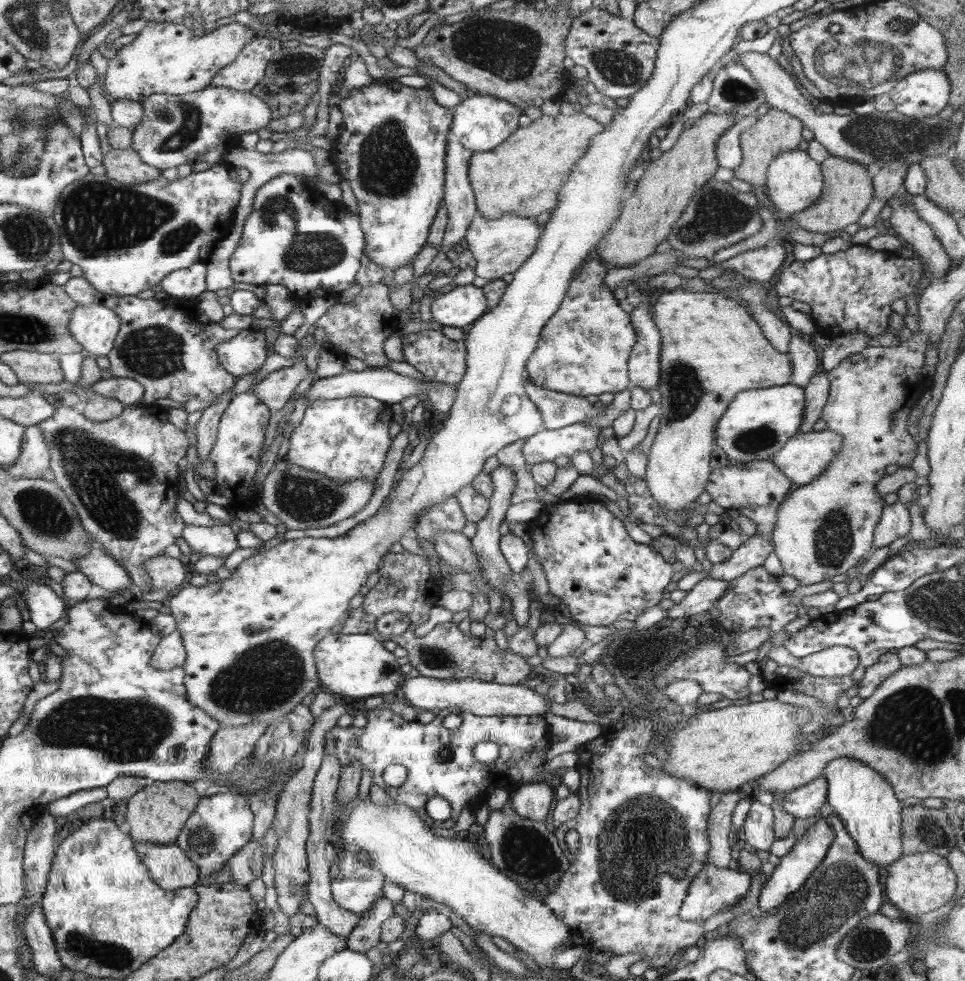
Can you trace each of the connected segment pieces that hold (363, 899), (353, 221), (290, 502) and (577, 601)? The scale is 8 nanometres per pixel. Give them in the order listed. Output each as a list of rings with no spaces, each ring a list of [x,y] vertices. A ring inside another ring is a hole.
[[[345,850],[342,854],[334,855],[334,858],[329,872],[334,900],[341,908],[356,913],[358,916],[370,912],[370,909],[374,908],[375,902],[379,898],[383,898],[382,888],[384,888],[387,878],[352,851]]]
[[[291,173],[281,174],[280,176],[276,176],[272,178],[272,180],[265,182],[259,188],[258,194],[254,195],[252,201],[250,214],[243,224],[244,232],[242,232],[240,244],[232,253],[229,262],[231,277],[235,282],[256,284],[256,286],[270,284],[284,285],[296,298],[301,299],[303,303],[307,303],[313,298],[320,298],[320,296],[330,297],[337,295],[355,284],[354,276],[358,274],[360,258],[362,258],[362,253],[365,252],[365,232],[361,228],[361,220],[359,219],[359,216],[349,211],[342,201],[329,201],[318,190],[311,188],[309,183]]]
[[[283,458],[270,469],[259,498],[266,509],[280,519],[280,523],[286,524],[286,528],[306,530],[326,528],[360,513],[369,504],[374,488],[376,481],[370,479],[356,479],[340,484],[326,475],[308,471]]]
[[[579,499],[575,502],[545,506],[543,514],[531,523],[532,546],[540,568],[546,574],[550,592],[566,604],[576,622],[590,626],[610,626],[616,620],[635,620],[646,610],[662,600],[664,589],[672,582],[675,574],[659,551],[650,545],[635,542],[626,532],[624,525],[604,502]]]

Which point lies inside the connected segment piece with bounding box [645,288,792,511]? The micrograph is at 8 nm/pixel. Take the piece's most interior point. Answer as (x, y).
(712, 348)

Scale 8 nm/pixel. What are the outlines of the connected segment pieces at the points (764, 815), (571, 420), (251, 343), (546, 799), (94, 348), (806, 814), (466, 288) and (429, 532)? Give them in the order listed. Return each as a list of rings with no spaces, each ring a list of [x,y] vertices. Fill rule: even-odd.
[[[752,798],[752,805],[744,823],[744,838],[752,851],[770,850],[774,844],[774,815],[771,805],[762,804]]]
[[[526,374],[526,392],[541,411],[544,430],[556,430],[588,420],[607,409],[607,404],[589,402],[586,397],[536,386]]]
[[[248,328],[241,330],[234,338],[221,342],[218,346],[218,358],[226,372],[240,378],[260,370],[270,354],[267,339],[269,333]]]
[[[535,782],[512,790],[509,800],[512,810],[522,818],[546,822],[554,802],[554,792],[549,784]]]
[[[104,304],[77,306],[69,322],[70,334],[94,357],[107,356],[116,345],[121,317]]]
[[[823,776],[786,793],[781,800],[782,810],[802,820],[819,817],[820,807],[827,802],[827,782]]]
[[[472,284],[458,285],[431,301],[431,312],[440,326],[462,328],[473,324],[489,310],[484,288]]]
[[[448,497],[446,503],[432,505],[420,517],[416,519],[414,530],[420,540],[435,540],[435,532],[439,530],[449,530],[450,532],[461,532],[466,526],[466,516],[456,497]]]

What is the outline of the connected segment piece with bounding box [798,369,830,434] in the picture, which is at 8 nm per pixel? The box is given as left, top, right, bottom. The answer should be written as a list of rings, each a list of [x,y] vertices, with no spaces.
[[[823,369],[816,376],[812,377],[808,386],[803,388],[805,392],[805,407],[803,421],[798,433],[806,434],[811,432],[814,424],[821,418],[824,405],[829,397],[829,388],[829,378]]]

